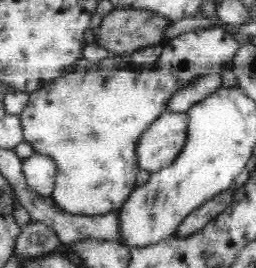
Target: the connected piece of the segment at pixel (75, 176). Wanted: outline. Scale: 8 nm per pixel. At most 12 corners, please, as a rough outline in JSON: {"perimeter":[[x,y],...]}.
{"perimeter":[[220,26],[151,66],[75,60],[29,94],[23,140],[70,215],[120,211],[175,90],[232,69]]}

